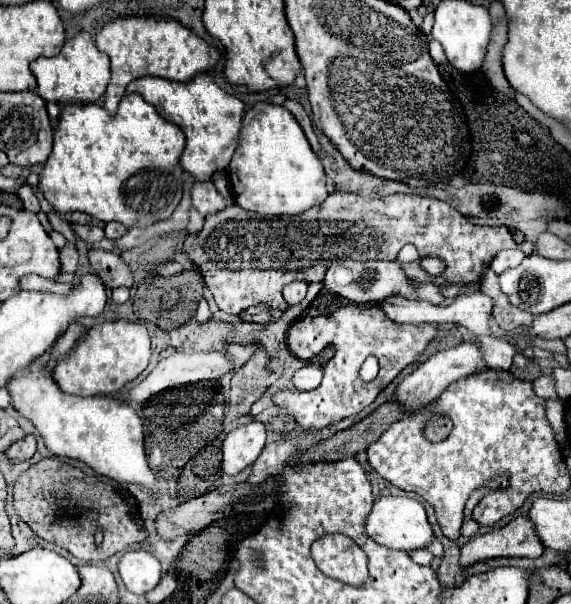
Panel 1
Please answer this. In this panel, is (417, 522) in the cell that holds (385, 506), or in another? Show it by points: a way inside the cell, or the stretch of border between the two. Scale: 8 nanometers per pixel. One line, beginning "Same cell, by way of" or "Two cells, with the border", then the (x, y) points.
Same cell, by way of (402, 508)

